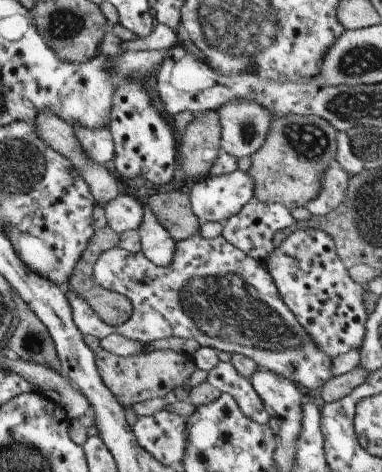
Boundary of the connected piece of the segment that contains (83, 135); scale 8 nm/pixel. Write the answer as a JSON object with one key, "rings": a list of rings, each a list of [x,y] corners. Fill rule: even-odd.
{"rings":[[[74,125],[75,137],[80,141],[82,150],[99,165],[114,158],[114,139],[110,126],[90,130],[82,125]]]}

